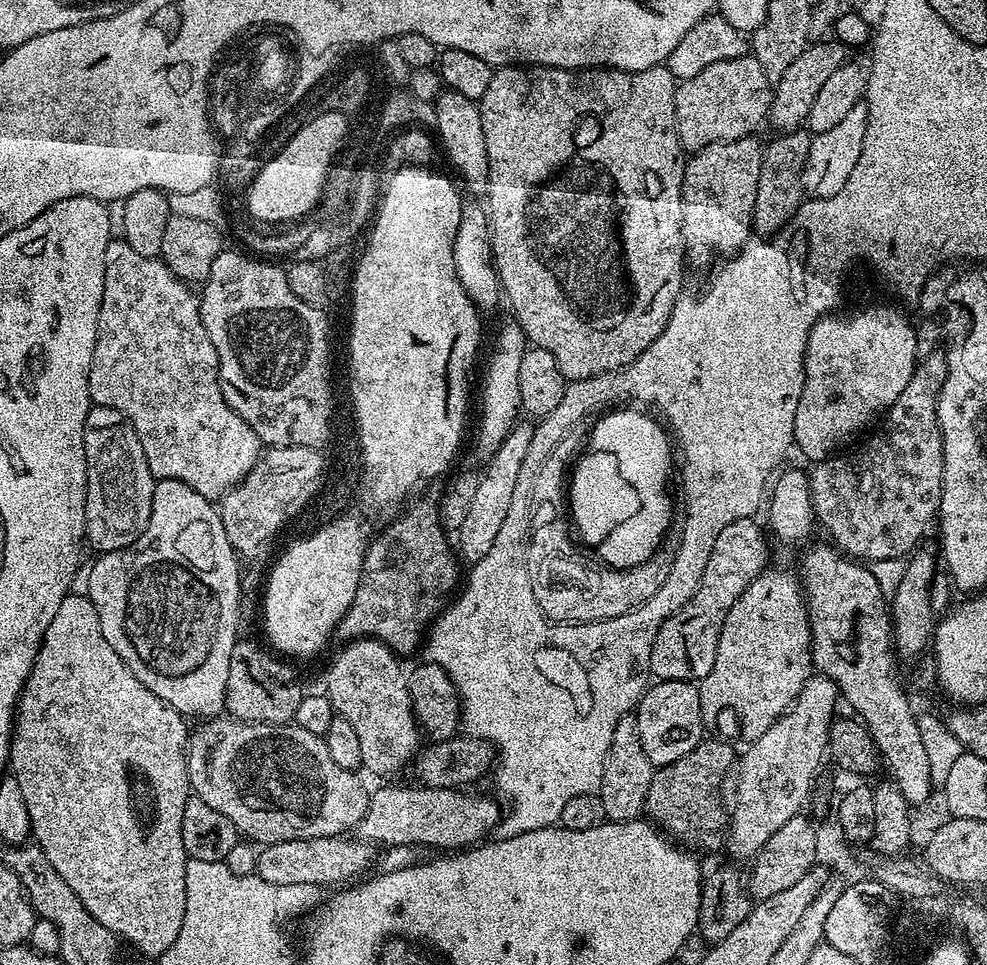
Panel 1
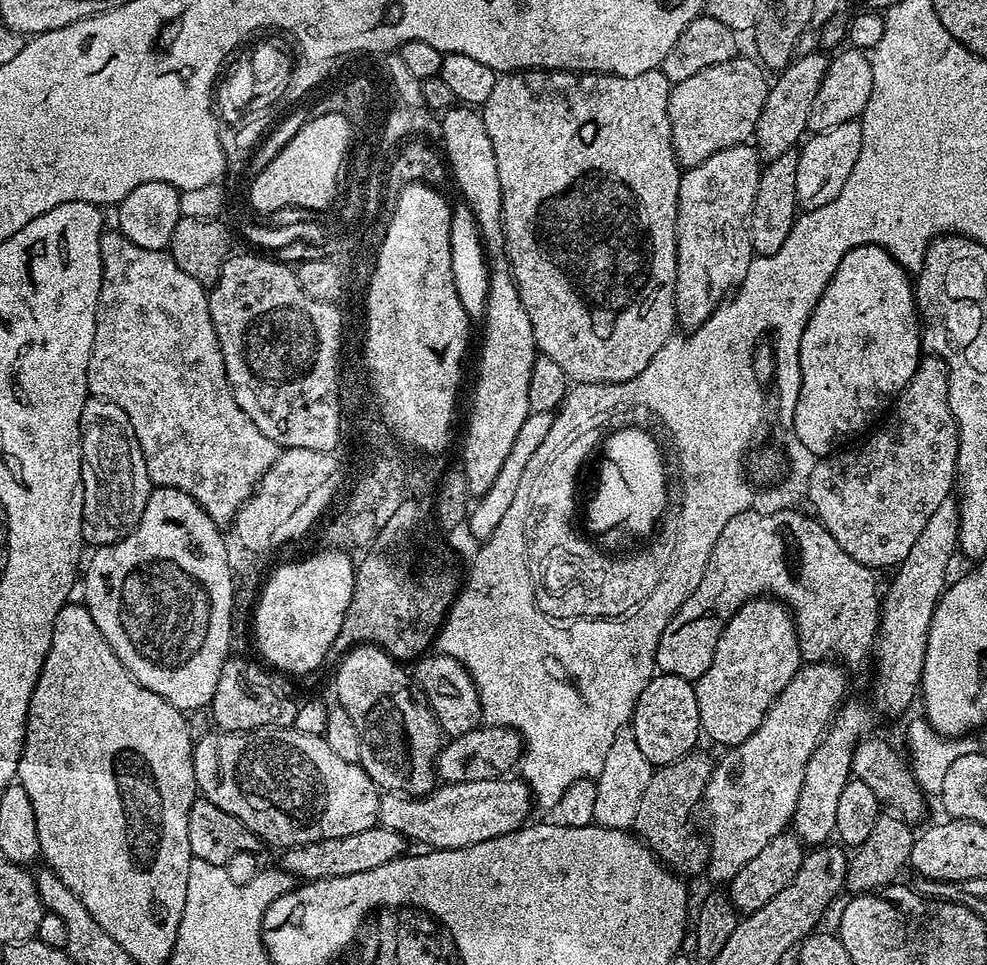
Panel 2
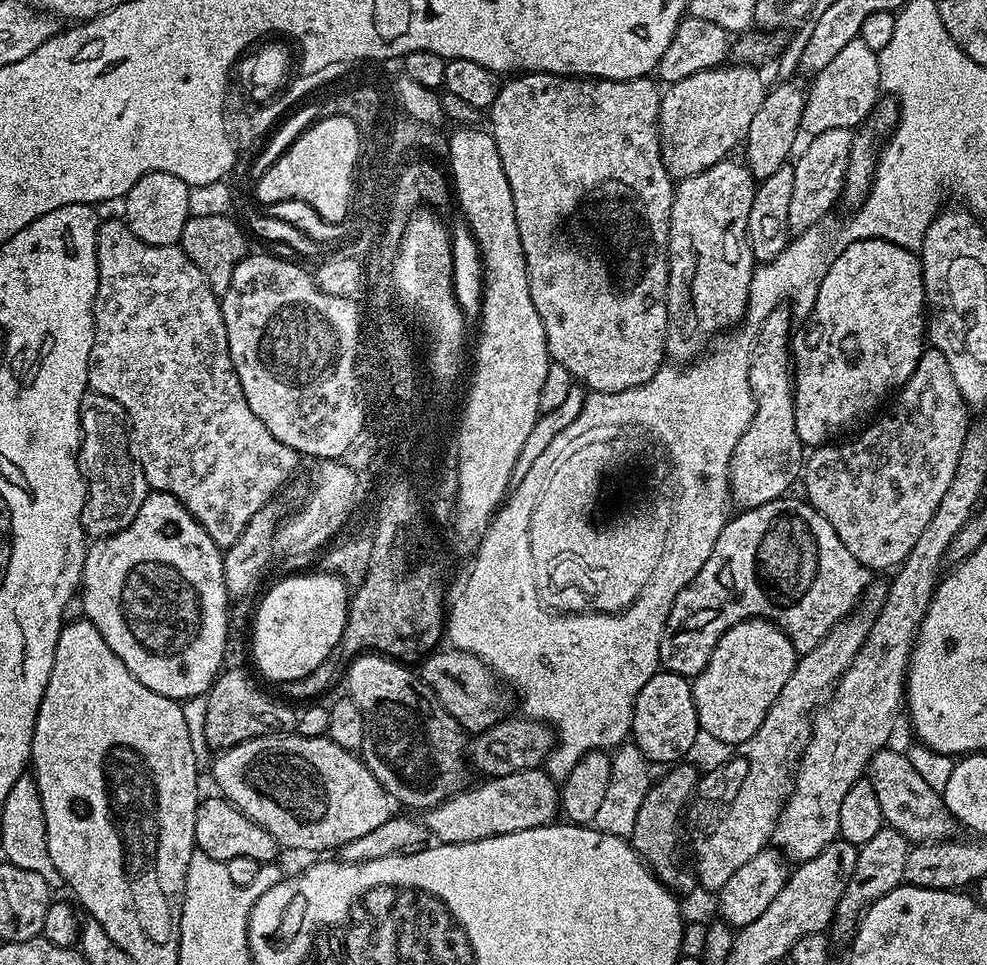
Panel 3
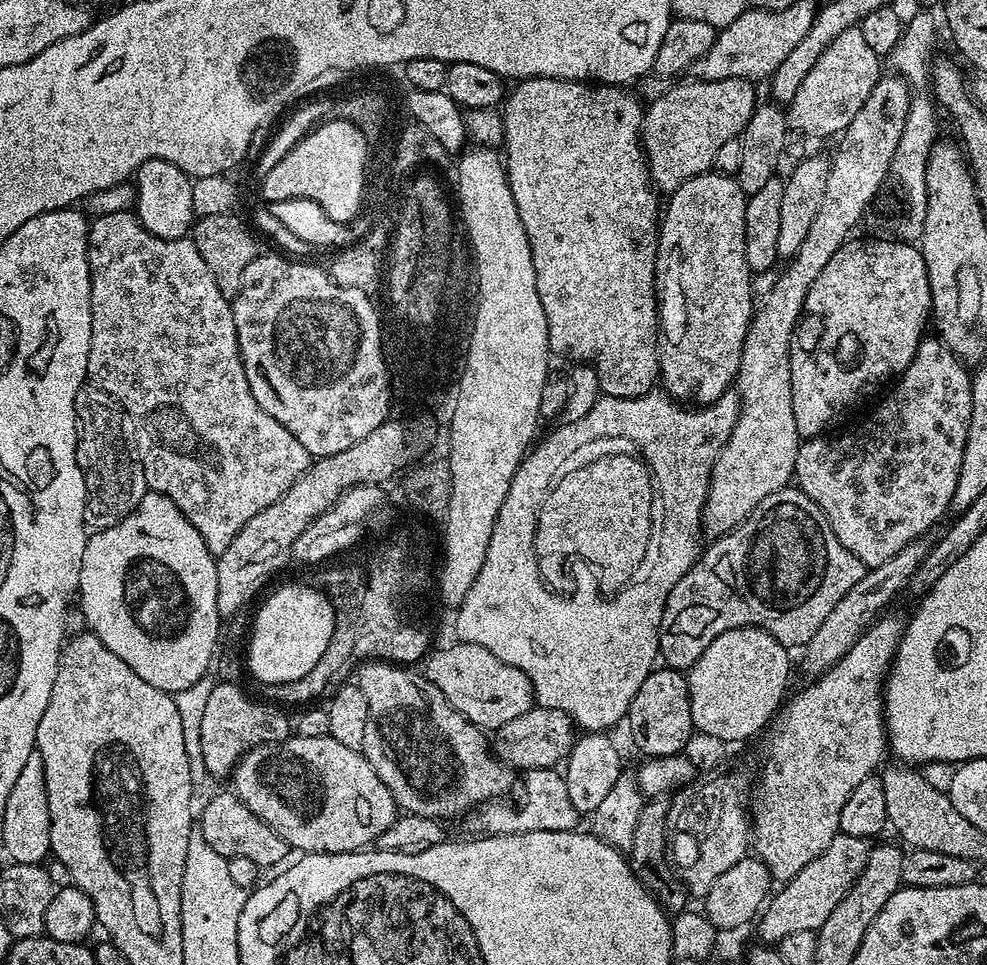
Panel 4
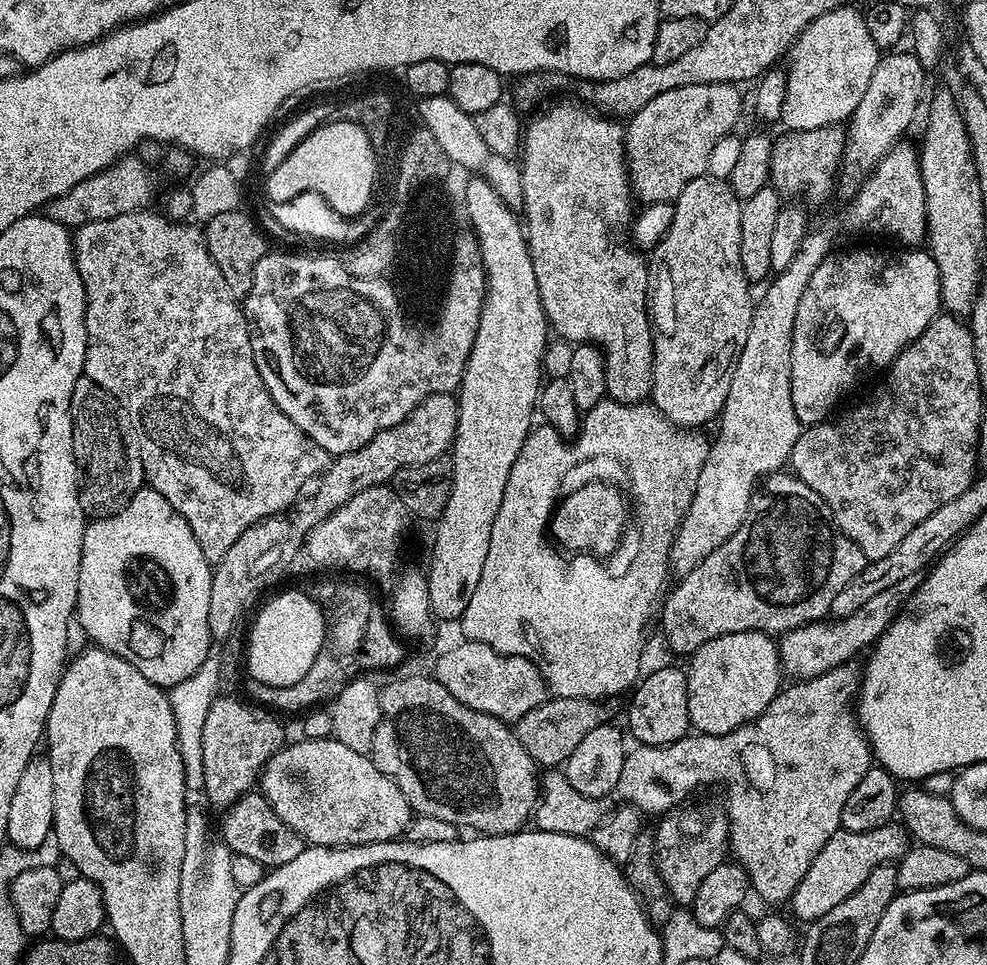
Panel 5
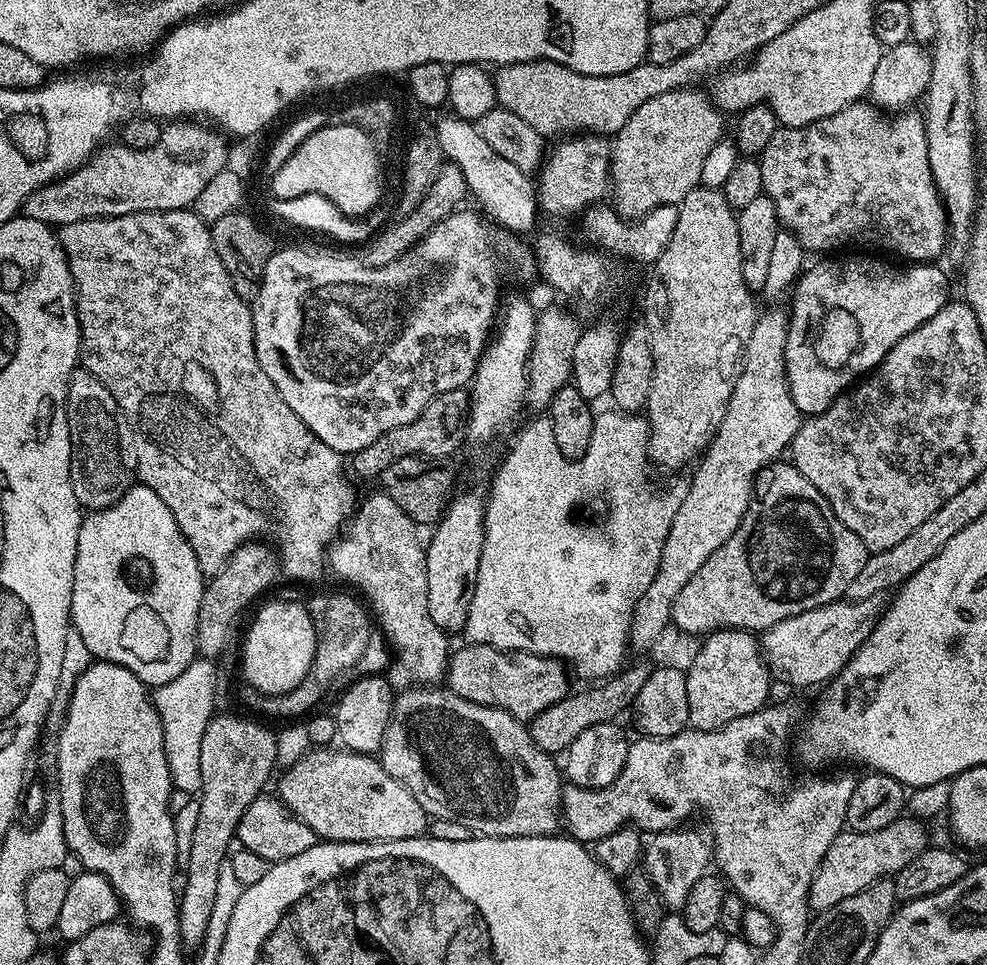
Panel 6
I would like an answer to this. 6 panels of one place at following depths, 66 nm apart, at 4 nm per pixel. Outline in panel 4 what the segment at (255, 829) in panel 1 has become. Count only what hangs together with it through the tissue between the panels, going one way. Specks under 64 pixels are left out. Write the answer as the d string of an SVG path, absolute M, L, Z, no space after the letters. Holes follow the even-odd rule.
M291 735L287 740L275 745L272 757L260 760L259 751L247 752L240 757L236 771L230 777L231 787L242 803L250 806L264 822L288 843L289 849L297 853L309 852L358 852L375 845L377 838L396 821L398 805L396 799L386 790L382 778L374 774L374 766L364 756L363 751L342 746L333 736L322 738L302 738Z

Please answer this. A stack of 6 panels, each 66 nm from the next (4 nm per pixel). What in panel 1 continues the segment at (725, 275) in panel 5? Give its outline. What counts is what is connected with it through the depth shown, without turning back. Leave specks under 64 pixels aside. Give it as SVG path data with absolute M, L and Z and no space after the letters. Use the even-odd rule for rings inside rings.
M755 135L743 136L737 140L726 142L714 142L706 146L701 152L691 153L690 159L684 165L684 181L682 182L682 238L684 239L684 250L689 261L697 260L700 264L708 264L712 256L719 258L731 258L748 243L752 232L752 207L754 206L754 194L758 194L758 174L760 173L760 157L762 155L761 141L756 141Z

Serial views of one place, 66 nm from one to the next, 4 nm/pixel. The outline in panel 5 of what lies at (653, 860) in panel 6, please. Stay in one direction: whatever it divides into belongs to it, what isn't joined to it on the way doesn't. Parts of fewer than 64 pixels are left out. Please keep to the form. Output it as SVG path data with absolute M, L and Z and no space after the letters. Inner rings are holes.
M685 802L679 808L671 808L659 817L657 824L660 825L654 828L656 865L673 901L680 906L692 905L694 894L698 894L698 886L702 886L710 870L725 863L730 848L727 811L723 807L715 808L712 804L692 803Z

